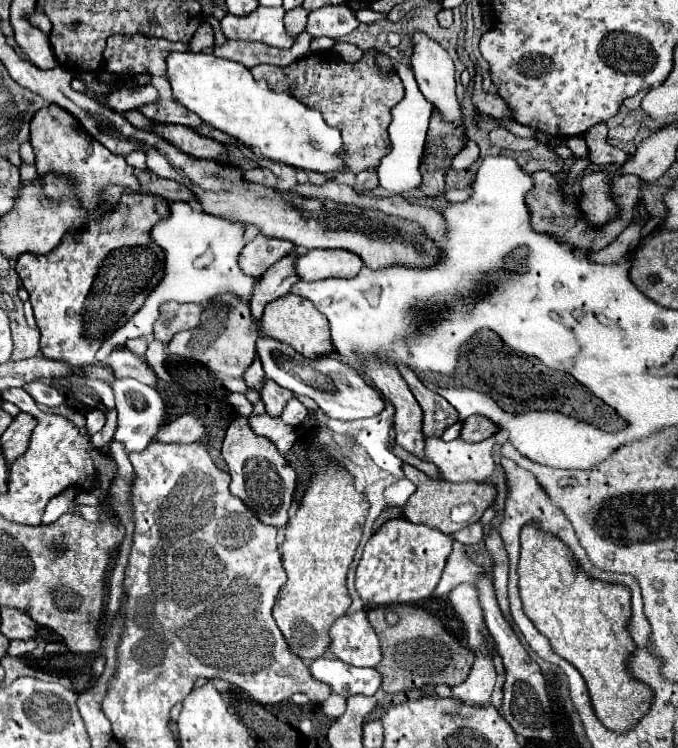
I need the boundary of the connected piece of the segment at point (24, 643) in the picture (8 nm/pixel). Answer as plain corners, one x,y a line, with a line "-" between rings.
12,640
8,646
10,656
22,656
24,652
32,652
36,648
34,640

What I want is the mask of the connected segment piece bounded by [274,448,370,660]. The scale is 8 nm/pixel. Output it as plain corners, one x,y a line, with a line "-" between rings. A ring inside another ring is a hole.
310,448
308,460
316,478
310,480
296,516
286,528
282,562
288,580
278,592
274,620
296,656
316,660
330,644
328,630
332,622
346,614
350,606
346,572
362,538
362,526
366,522
370,504
366,494
354,488
354,478
342,466
340,458
328,454
324,448

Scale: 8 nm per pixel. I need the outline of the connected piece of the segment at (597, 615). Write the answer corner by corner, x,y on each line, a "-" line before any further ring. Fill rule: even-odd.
528,524
520,534
520,598
524,614
534,626
550,638
556,654
566,658
584,676
592,706
606,728
624,732
650,706
650,688
628,676
626,658
630,656
632,638
626,632
630,618
630,590
626,586
590,580
578,566
576,558
552,534
540,532

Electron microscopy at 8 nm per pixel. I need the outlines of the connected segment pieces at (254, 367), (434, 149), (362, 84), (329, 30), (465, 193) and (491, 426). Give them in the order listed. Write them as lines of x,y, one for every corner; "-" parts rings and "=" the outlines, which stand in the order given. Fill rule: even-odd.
256,356
250,368
246,370
244,380
246,380
248,388
260,388
262,382
264,382
264,378
266,378
266,374
264,374
264,370
262,370
262,364
259,357
=
432,112
428,138
426,138
426,150
424,160
420,166
422,172
422,184
418,190
426,196
436,196
444,192
444,174
452,166
452,158
464,148
466,140
464,126
446,124
446,120
440,116
440,112
=
328,50
328,52
312,52
312,54
292,62
288,66
256,66
256,68
250,68
250,72
256,80
266,80
268,86
274,92
288,92
290,96
294,96
296,100
300,100
308,108
320,110
322,116
326,118
326,122
330,126
336,126
342,132
344,148
340,150
340,156
344,156
344,170
324,174
330,180
334,180
342,172
358,174
362,170
376,170
378,158
384,156
384,152
388,152
390,110
392,110
392,106
396,106
404,98
404,88
402,88
402,82
396,76
394,70
390,70
390,72
380,70
380,66
376,64
376,54
378,54
378,50
366,50
364,56
358,62
350,64
350,62
344,62
336,52
=
324,6
316,12
312,12
308,16
308,24
306,24
306,32
312,38
340,38
350,34
354,28
358,26
358,20
354,18
354,12
346,6
=
470,186
463,189
454,189
445,192
445,197
451,203
464,202
468,200
468,198
470,198
471,195
472,189
=
470,416
462,424
460,438
464,438
466,442
482,442
482,440
494,436
496,432
498,432
498,426
494,422
490,422
488,418
484,418
484,416

